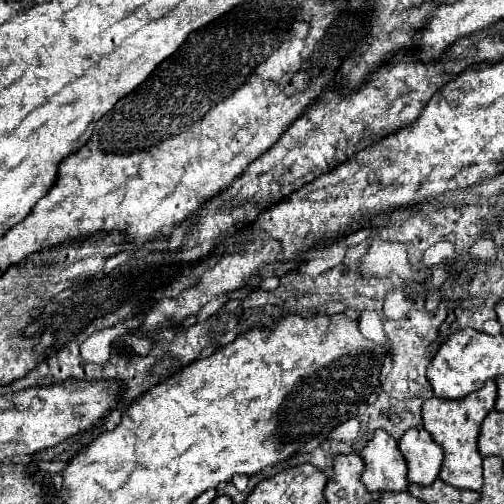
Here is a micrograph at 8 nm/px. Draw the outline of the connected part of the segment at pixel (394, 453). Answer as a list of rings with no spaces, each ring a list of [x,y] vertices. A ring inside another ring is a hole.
[[[375,431],[361,451],[361,459],[365,461],[361,479],[369,491],[397,493],[409,487],[405,459],[397,447],[397,441],[387,431]]]

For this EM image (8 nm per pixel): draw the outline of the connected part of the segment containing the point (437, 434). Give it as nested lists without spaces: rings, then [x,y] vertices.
[[[489,379],[479,391],[473,391],[471,395],[451,401],[451,399],[439,399],[431,397],[423,401],[423,427],[431,433],[431,437],[443,447],[443,463],[439,471],[439,479],[447,485],[455,485],[459,489],[471,489],[479,491],[483,485],[483,473],[481,473],[481,461],[477,449],[477,435],[481,421],[485,415],[493,409],[493,403],[497,399],[497,385],[493,379]]]

